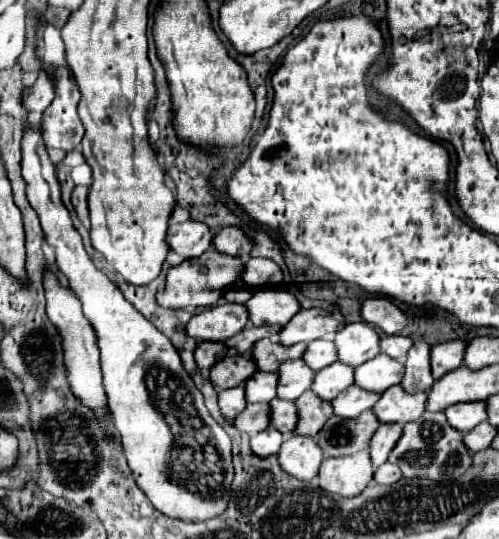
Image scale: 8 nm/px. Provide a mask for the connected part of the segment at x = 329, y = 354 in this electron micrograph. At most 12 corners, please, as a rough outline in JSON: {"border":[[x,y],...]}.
{"border":[[328,338],[308,344],[302,360],[314,372],[338,362]]}

